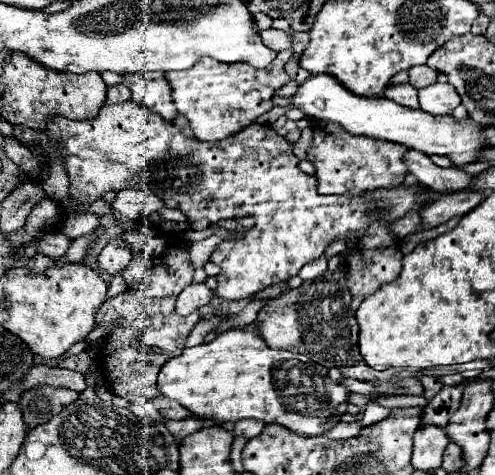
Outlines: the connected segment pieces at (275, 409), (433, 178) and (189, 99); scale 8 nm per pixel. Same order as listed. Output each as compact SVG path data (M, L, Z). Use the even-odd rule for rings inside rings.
M250 329L222 331L210 343L184 349L178 357L168 359L158 373L158 389L204 419L234 423L250 417L284 425L304 437L316 437L334 427L346 411L348 393L328 377L326 367L308 363L294 351L272 349Z
M412 149L404 153L404 165L408 167L408 173L412 173L422 185L434 189L436 193L462 191L470 185L470 179L472 179L472 175L456 167L448 167L448 169L438 167L430 161L428 155Z
M290 49L276 55L266 69L254 69L248 63L220 63L216 59L200 61L186 71L168 71L166 79L172 87L172 99L180 115L184 115L200 141L218 141L240 127L254 123L262 113L272 109L272 95L288 81L284 63Z

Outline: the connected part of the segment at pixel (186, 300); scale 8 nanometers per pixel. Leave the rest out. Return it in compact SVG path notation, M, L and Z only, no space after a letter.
M198 283L198 285L188 285L184 287L184 291L176 297L176 313L178 315L188 315L196 309L200 309L202 305L208 305L212 299L212 291L204 285L204 283Z

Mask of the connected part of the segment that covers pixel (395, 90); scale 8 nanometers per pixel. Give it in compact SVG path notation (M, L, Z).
M404 83L404 85L394 85L394 87L386 87L384 89L384 97L396 101L398 105L406 105L410 109L418 109L418 91L410 85L410 83Z

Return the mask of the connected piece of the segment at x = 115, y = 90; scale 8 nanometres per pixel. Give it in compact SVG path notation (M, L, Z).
M118 83L118 85L110 85L108 87L108 97L106 97L106 103L122 103L122 101L130 101L132 99L132 93L126 85Z

